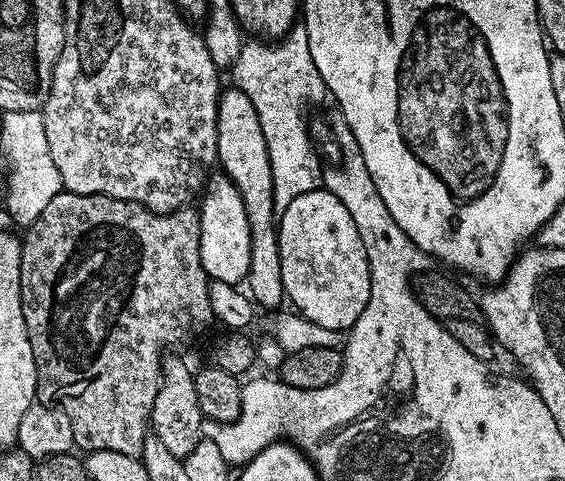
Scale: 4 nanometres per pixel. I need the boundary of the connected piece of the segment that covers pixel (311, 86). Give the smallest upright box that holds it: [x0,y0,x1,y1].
[231,21,327,210]

